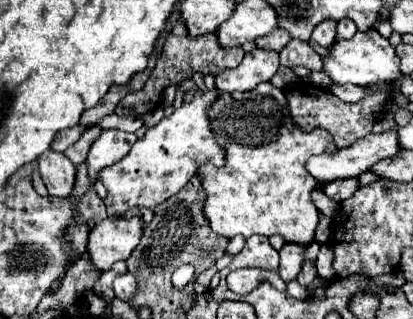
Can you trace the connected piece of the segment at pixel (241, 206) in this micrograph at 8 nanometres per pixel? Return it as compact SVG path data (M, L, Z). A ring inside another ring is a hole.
M262 82L248 92L232 92L232 94L220 92L212 106L212 112L208 112L212 118L212 130L216 134L216 140L220 142L220 146L226 148L228 154L224 166L218 168L214 164L204 164L200 166L198 172L206 188L204 214L210 222L210 228L216 234L222 234L226 238L234 238L238 234L246 238L252 234L262 234L262 236L278 234L286 242L294 242L302 246L314 240L314 232L320 220L318 218L320 210L312 200L312 192L322 190L324 184L320 184L316 178L308 174L306 162L310 156L316 154L336 154L338 148L334 146L332 134L328 134L326 130L302 132L300 128L296 128L284 106L288 106L284 92L280 88L274 88L270 82Z

